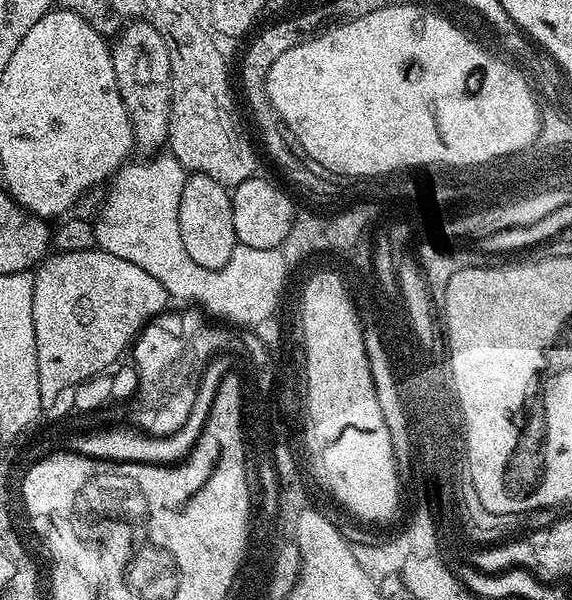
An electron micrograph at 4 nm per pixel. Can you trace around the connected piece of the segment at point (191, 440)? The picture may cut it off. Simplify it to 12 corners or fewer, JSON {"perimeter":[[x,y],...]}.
{"perimeter":[[218,352],[195,401],[166,437],[104,428],[85,453],[106,461],[174,464],[188,454],[235,357]]}

